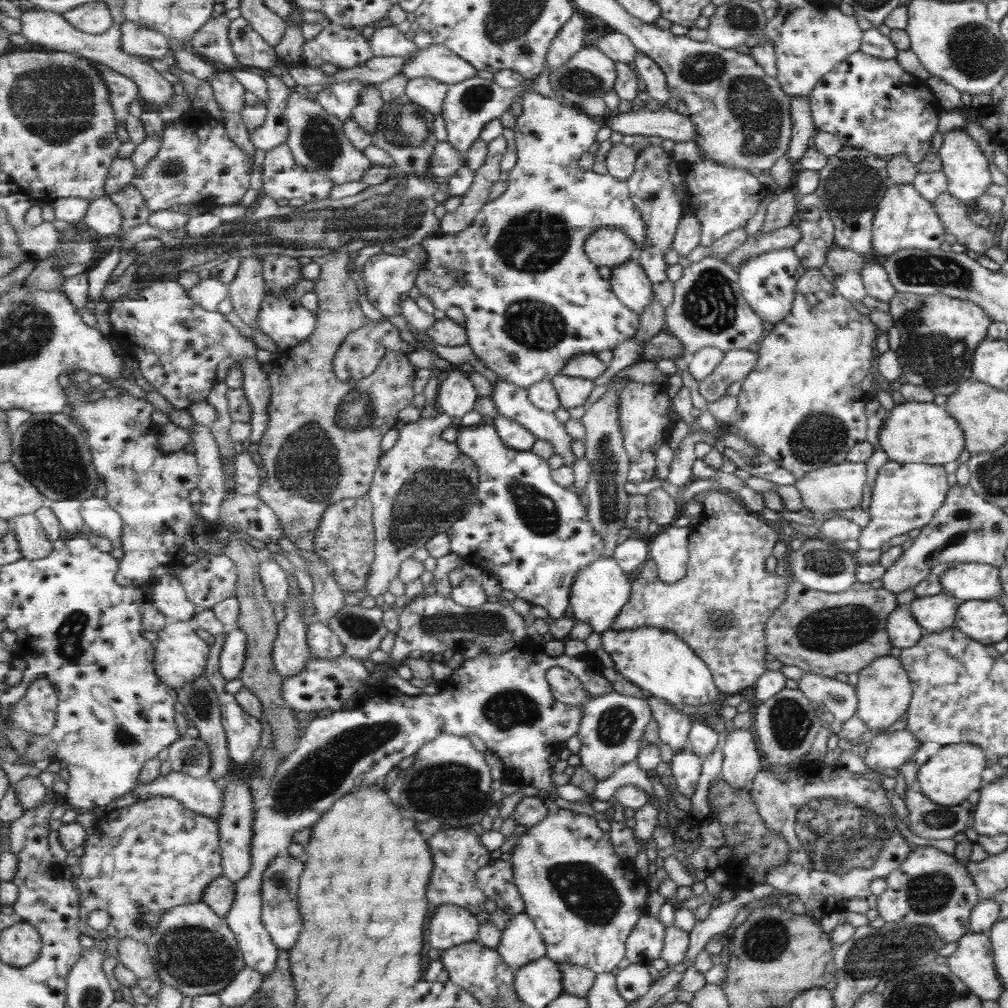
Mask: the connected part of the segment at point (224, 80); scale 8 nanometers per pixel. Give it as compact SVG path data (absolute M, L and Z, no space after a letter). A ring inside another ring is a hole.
M218 72L210 83L214 88L214 98L221 110L241 113L246 104L246 88L230 72Z

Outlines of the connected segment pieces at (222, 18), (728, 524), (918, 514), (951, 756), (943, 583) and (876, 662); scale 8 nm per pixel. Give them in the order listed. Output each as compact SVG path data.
M213 12L205 26L201 26L189 39L188 48L203 59L226 68L238 68L239 59L230 47L228 28L231 21L224 15Z
M709 490L702 501L698 522L690 537L690 561L685 578L675 584L659 581L659 566L646 560L637 578L632 582L630 601L617 619L613 630L633 630L642 626L654 626L677 633L695 651L710 669L714 685L722 696L735 694L738 690L753 686L758 676L765 672L764 626L785 598L789 575L779 576L765 570L765 559L771 556L775 543L785 540L784 534L773 524L749 514L727 493Z
M886 461L876 471L868 506L869 521L860 528L859 548L877 550L891 538L925 526L941 506L949 486L942 465Z
M960 743L944 745L921 765L916 773L919 792L930 802L940 806L955 806L966 800L970 792L979 790L981 772L985 769L987 754L976 745Z
M952 563L938 579L943 592L961 602L994 599L1002 593L998 567L990 564Z
M887 654L874 658L856 674L854 690L858 701L855 715L869 730L883 729L902 718L911 698L911 685L898 657Z

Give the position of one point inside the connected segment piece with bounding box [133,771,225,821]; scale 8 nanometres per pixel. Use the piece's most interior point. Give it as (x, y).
(202, 795)

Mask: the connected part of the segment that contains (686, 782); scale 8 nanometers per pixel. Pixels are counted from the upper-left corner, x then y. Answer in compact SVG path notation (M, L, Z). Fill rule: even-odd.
M690 748L674 753L672 757L672 775L676 787L687 798L695 794L703 758L695 756Z

